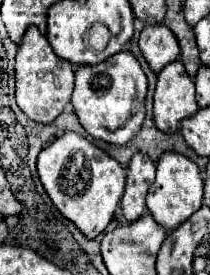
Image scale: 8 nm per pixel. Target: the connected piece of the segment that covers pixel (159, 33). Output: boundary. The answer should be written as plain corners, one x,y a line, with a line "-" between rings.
163,24
145,26
139,38
139,48
151,70
157,74
163,70
169,62
179,58
179,42
171,34
171,30

